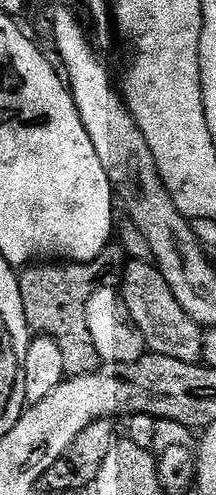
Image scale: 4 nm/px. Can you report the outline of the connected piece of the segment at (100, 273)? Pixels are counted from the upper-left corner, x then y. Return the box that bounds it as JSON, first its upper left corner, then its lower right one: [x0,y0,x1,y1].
[18,246,128,376]

